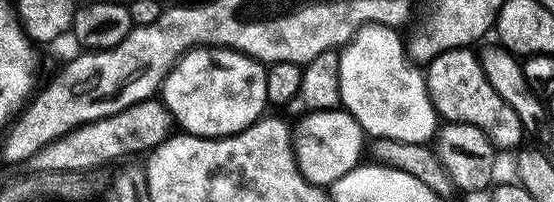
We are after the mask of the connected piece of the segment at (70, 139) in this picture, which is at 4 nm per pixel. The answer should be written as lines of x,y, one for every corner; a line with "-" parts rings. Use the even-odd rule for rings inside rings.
159,99
143,100
126,106
118,114
110,114
101,120
78,126
56,140
42,146
26,162
29,172
34,171
78,171
93,170
98,164
108,164
119,156
132,158
135,152
147,154
173,135
174,121
168,107

